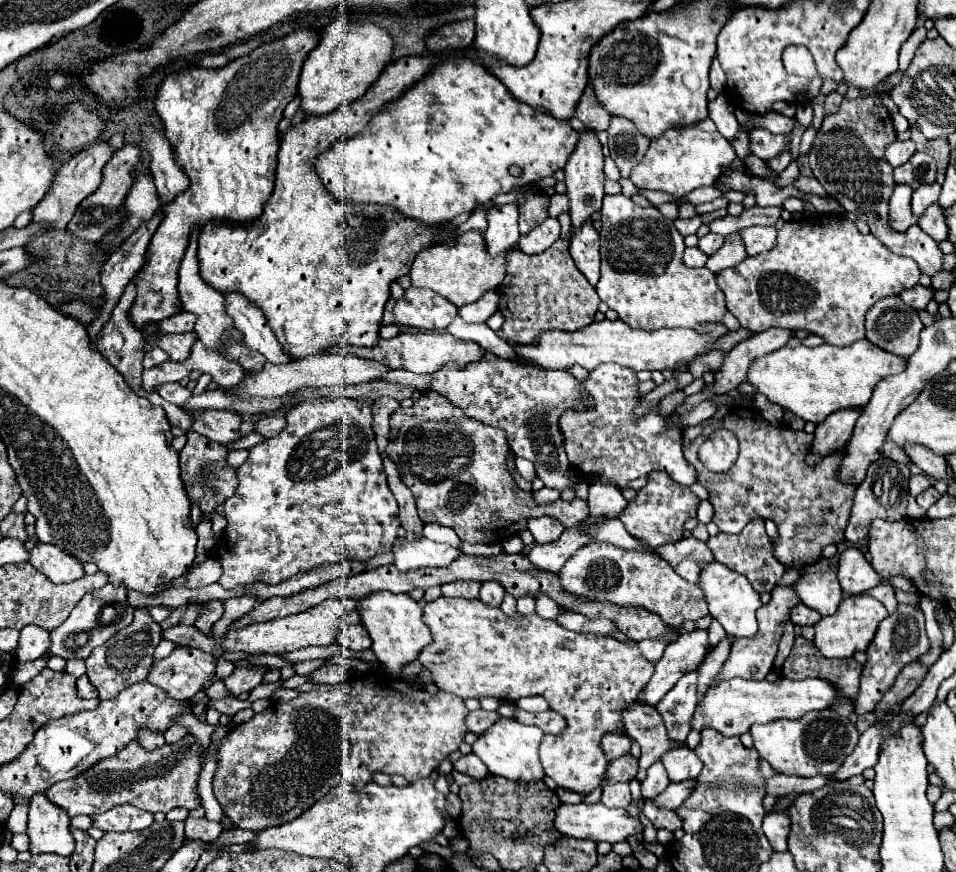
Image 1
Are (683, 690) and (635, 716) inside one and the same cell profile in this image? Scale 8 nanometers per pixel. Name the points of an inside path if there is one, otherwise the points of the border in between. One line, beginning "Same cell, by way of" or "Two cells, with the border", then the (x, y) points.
Two cells, with the border (655, 707), (661, 718), (665, 721), (666, 729), (672, 739), (679, 741)

